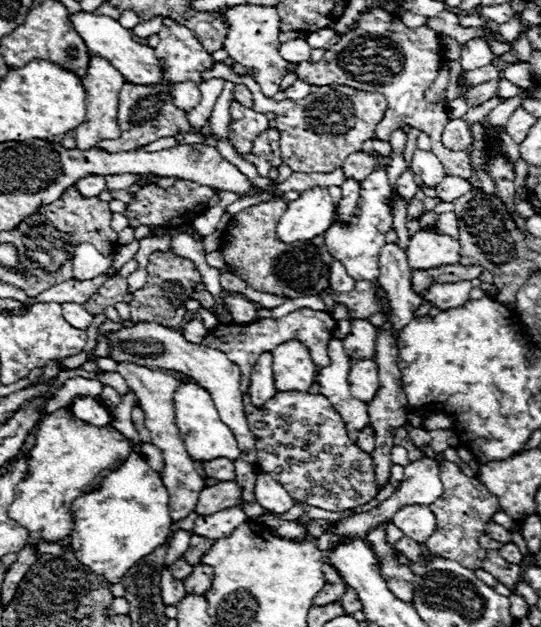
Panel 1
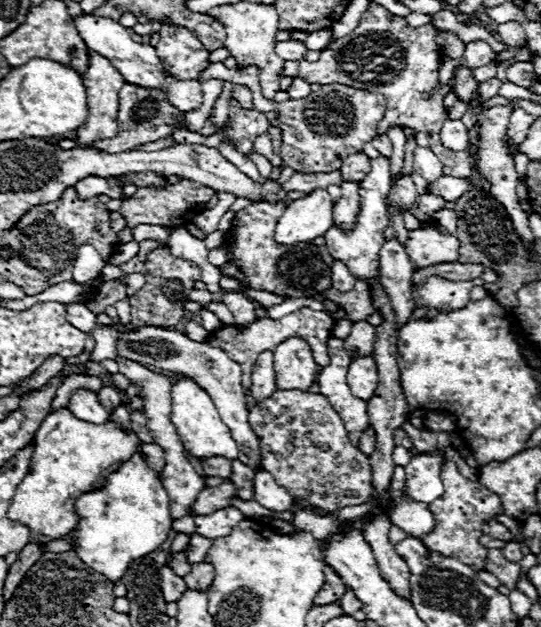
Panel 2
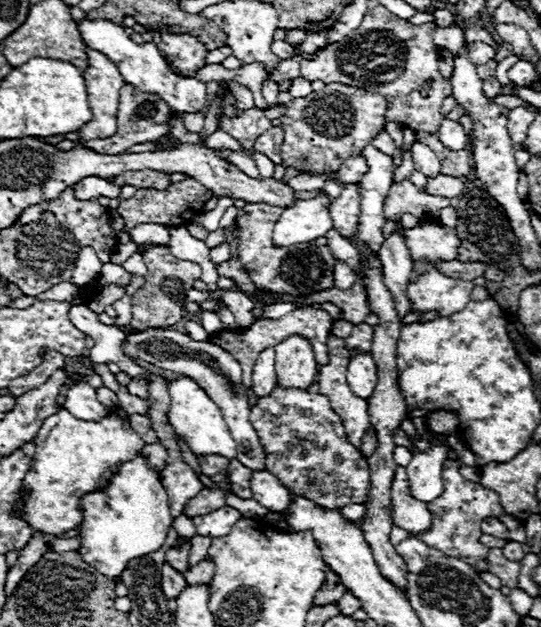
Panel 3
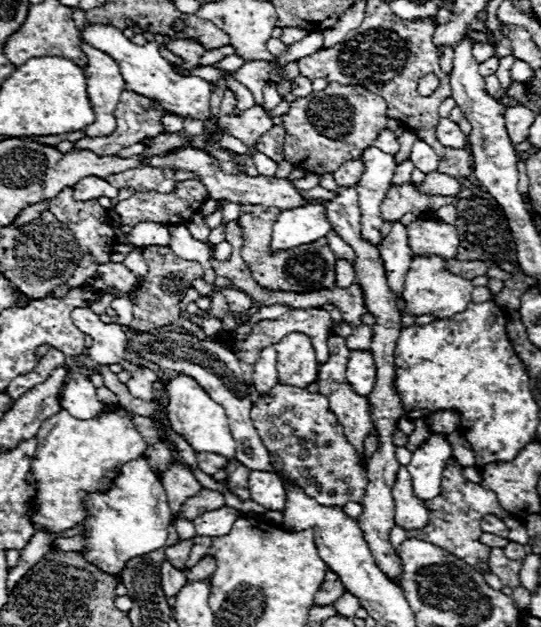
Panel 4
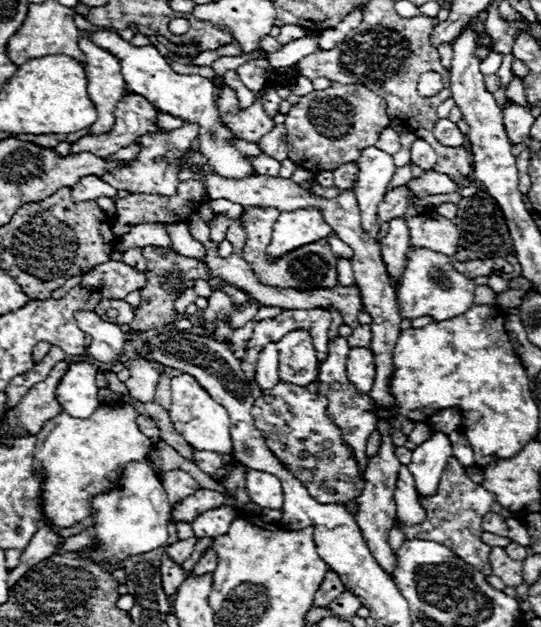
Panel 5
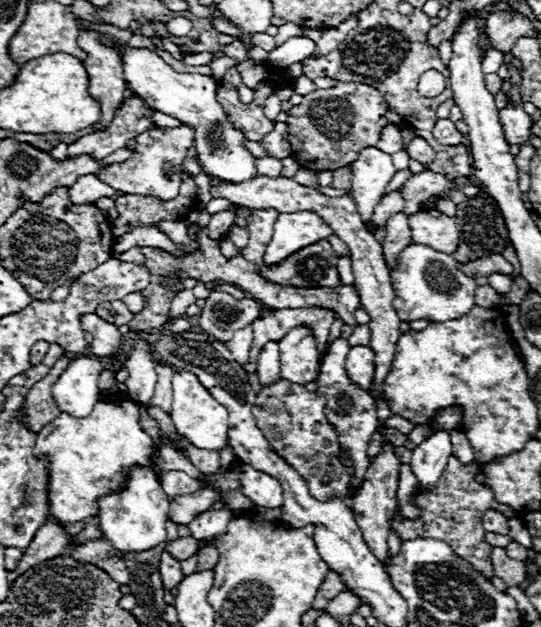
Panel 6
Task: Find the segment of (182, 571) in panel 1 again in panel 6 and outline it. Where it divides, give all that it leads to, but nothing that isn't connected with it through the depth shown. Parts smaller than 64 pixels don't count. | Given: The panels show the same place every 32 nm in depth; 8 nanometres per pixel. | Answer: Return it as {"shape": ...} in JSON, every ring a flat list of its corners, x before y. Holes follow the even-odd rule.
{"shape":[[188,536,188,538,178,538,178,540,174,540,174,542,170,542,170,544,166,546,166,550,168,550,178,562,190,558,190,556,196,552,196,548,198,548,198,540,192,538,192,536]]}

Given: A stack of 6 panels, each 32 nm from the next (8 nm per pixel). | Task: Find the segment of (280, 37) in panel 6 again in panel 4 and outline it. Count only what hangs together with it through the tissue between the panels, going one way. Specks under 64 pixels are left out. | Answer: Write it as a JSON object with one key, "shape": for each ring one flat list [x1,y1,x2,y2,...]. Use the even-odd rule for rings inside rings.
{"shape":[[284,28,284,34,280,40,284,44,294,44,294,42,302,40,304,36,306,36,306,30,302,30,302,28]]}

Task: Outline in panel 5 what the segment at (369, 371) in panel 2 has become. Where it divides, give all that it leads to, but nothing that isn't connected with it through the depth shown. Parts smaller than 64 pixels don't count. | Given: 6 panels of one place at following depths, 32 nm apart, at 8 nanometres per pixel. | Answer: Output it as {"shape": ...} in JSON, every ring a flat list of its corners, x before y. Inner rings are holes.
{"shape":[[352,348,348,354,346,374,356,390,368,394,372,390,374,374,376,374,374,354,368,348]]}

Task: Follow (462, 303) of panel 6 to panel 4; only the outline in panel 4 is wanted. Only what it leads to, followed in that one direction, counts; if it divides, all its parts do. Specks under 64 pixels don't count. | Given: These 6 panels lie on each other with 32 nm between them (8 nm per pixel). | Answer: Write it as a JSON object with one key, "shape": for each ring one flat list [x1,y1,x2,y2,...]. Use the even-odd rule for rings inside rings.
{"shape":[[412,256,412,264,406,276,406,284,404,284,404,300,408,304,406,314,414,314,414,316,422,316,422,314,434,314,438,318,448,318,454,316,456,312,464,312,464,308,472,302,472,290,474,284,460,278,460,276,452,276,444,270,444,262,440,258,426,258,426,256]]}

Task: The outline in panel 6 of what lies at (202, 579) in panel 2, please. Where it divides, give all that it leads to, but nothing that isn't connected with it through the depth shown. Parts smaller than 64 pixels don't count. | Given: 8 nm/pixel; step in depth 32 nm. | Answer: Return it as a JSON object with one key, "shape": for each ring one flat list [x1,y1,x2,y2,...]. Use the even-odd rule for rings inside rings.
{"shape":[[208,544,200,550,198,554,198,566,196,566,196,572,202,572,202,570,214,570,218,562,218,552,214,548,214,544]]}

